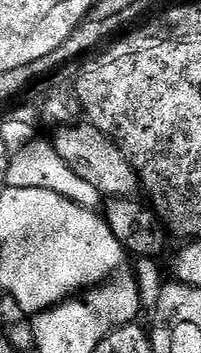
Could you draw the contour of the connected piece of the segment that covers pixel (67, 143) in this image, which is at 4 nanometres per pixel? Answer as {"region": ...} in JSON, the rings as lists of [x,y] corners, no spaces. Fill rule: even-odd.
{"region":[[[80,121],[75,125],[64,125],[59,128],[56,139],[51,140],[52,148],[58,157],[62,159],[78,175],[82,181],[94,185],[101,197],[114,199],[127,199],[135,196],[141,190],[140,179],[136,171],[126,161],[124,154],[118,149],[113,139],[109,139],[96,127],[87,121]]]}

